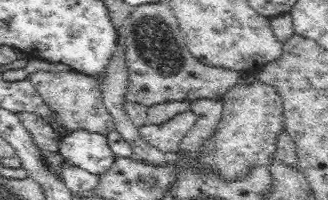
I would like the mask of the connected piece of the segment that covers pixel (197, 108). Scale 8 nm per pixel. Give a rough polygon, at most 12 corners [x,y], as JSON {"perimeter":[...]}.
{"perimeter":[[223,99],[191,103],[197,120],[178,152],[194,156],[218,128]]}

